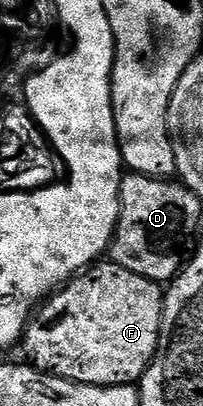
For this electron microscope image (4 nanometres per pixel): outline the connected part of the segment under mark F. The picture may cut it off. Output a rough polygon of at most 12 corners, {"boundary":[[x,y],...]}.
{"boundary":[[95,263],[33,313],[33,367],[137,385],[160,347],[164,288]]}

